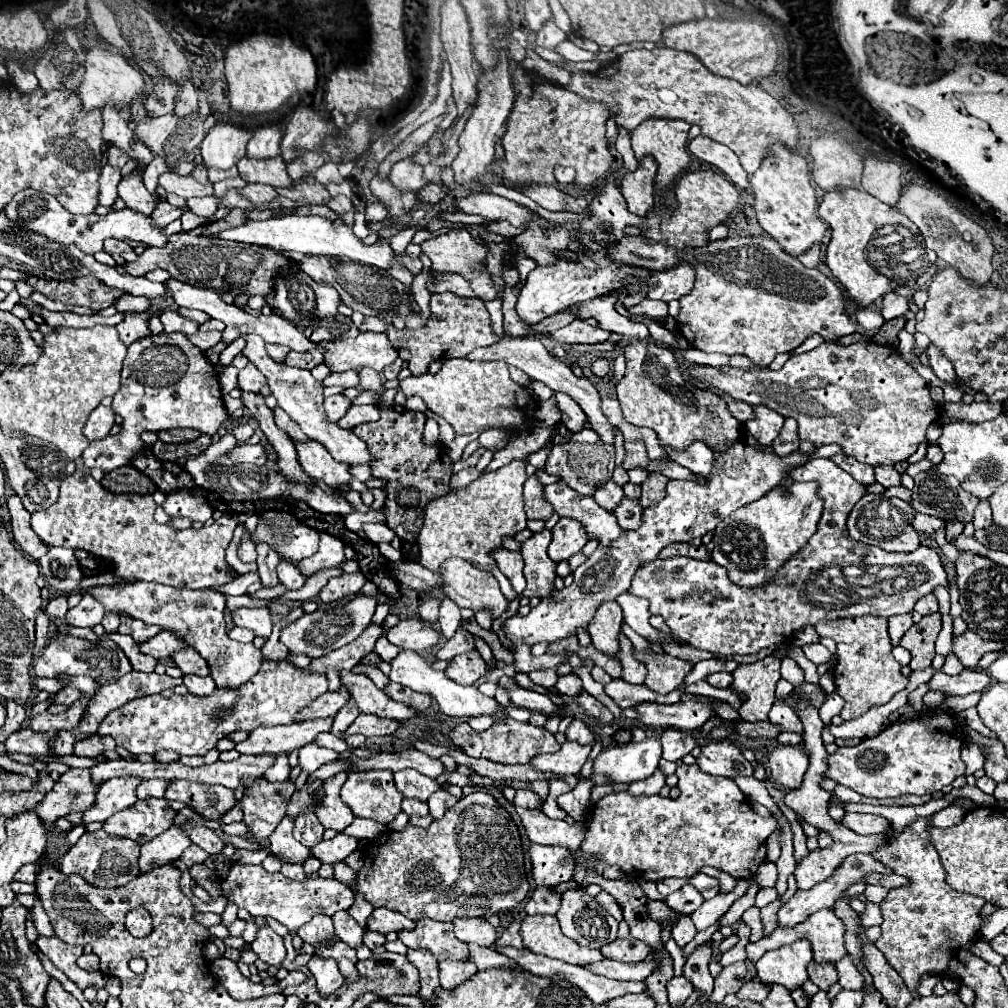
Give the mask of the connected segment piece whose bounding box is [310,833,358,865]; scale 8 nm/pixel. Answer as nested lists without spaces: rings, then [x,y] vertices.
[[[338,833],[334,839],[328,839],[328,841],[320,841],[318,845],[314,845],[310,851],[316,859],[320,859],[322,863],[336,863],[336,861],[342,861],[346,859],[358,845],[358,839],[356,837],[350,837],[350,835],[344,835],[344,833]]]

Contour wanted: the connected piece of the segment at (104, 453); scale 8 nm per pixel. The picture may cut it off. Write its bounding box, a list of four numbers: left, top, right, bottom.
[82,333,228,473]

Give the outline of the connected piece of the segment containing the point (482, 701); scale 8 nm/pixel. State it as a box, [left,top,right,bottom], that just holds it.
[390,651,508,721]

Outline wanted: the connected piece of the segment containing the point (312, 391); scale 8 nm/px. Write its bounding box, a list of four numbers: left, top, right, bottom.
[242,335,374,465]

